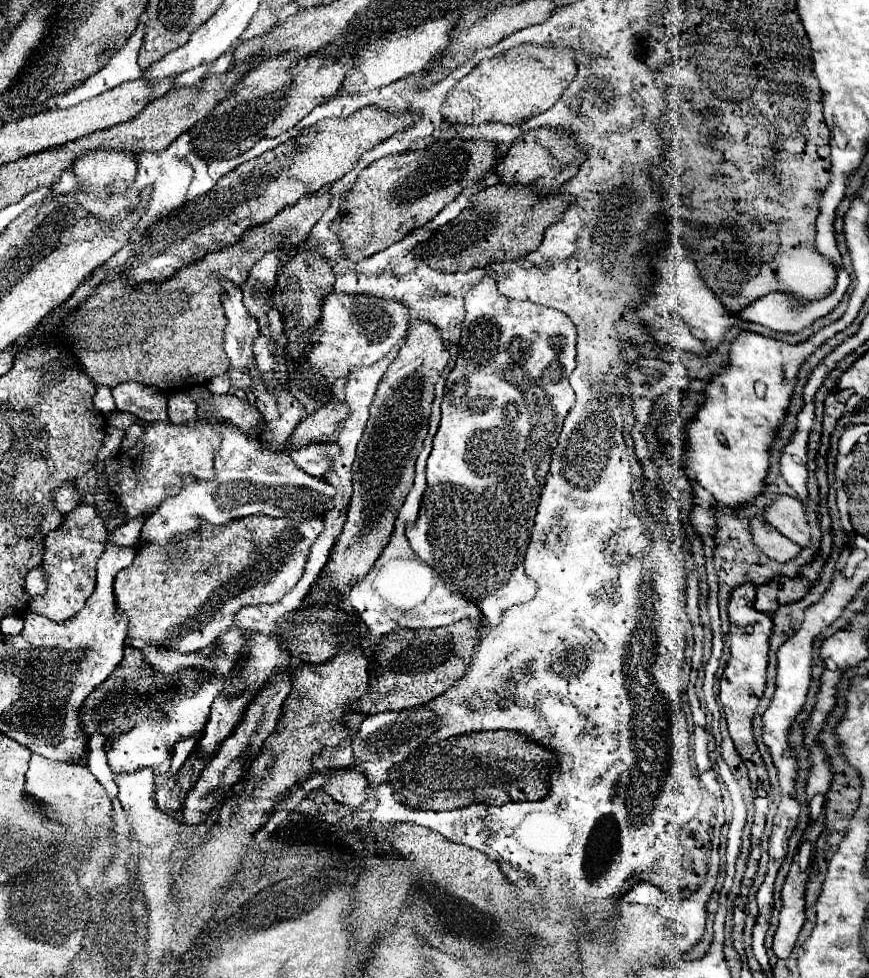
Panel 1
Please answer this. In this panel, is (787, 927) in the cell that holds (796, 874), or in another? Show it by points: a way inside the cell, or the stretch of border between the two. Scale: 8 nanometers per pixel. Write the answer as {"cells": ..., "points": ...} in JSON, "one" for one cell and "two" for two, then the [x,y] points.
{"cells":"one","points":[[790,912]]}

